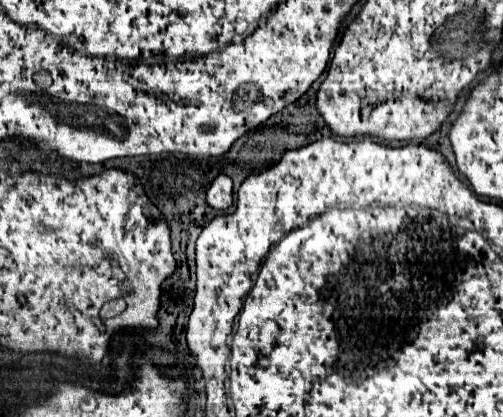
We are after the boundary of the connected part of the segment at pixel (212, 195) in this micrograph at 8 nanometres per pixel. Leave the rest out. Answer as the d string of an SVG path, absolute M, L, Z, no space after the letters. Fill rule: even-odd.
M219 174L207 190L207 202L215 210L227 210L233 204L233 182L225 174Z

